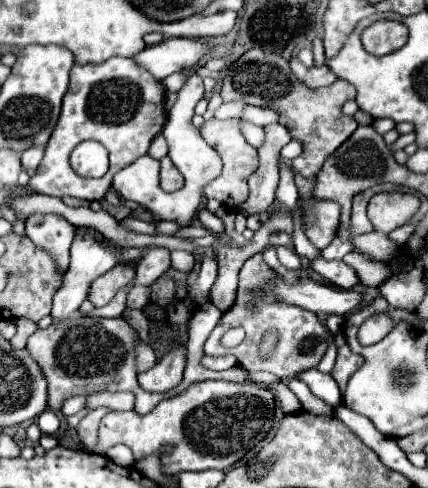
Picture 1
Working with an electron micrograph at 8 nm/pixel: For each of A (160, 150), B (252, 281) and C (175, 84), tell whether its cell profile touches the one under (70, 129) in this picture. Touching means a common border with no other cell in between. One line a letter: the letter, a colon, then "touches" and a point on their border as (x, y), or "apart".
A: touches (152, 141)
B: apart
C: touches (163, 87)

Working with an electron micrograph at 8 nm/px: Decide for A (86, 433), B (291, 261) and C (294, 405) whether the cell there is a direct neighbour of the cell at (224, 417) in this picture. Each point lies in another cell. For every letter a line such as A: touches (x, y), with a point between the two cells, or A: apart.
A: touches (98, 428)
B: apart
C: touches (266, 388)

